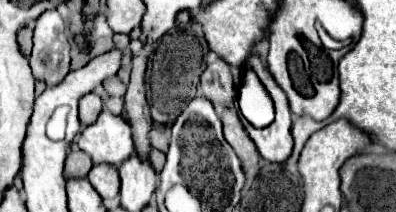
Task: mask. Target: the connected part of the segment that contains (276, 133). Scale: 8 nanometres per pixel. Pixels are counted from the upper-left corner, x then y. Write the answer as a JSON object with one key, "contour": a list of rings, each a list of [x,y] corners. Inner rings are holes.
{"contour":[[[252,53],[248,57],[254,73],[258,75],[260,83],[264,85],[264,89],[268,91],[268,95],[274,101],[274,109],[276,109],[276,119],[264,127],[264,129],[256,129],[252,127],[248,121],[244,121],[244,129],[248,131],[250,139],[256,143],[260,155],[270,161],[270,163],[284,163],[292,151],[292,135],[290,135],[290,109],[288,109],[288,99],[284,95],[284,91],[276,85],[276,81],[272,79],[270,71],[266,69],[266,65],[262,63],[258,53]]]}

